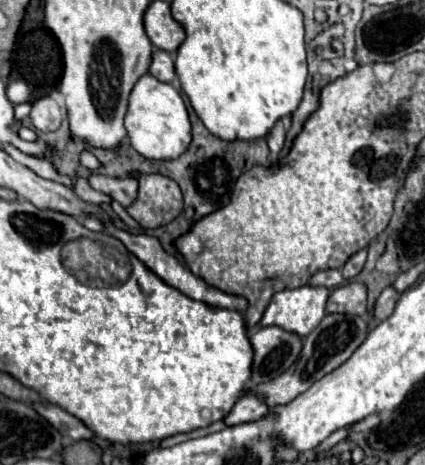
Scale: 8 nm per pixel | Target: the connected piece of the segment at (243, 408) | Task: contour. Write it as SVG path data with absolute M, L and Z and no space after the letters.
M246 395L236 401L232 411L222 419L226 425L242 425L242 423L252 423L262 419L268 413L268 407L260 403L260 399L252 399L252 395Z

